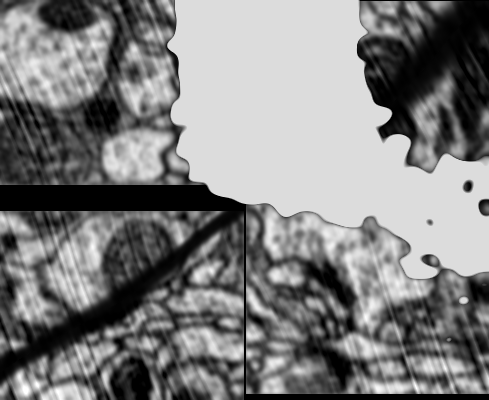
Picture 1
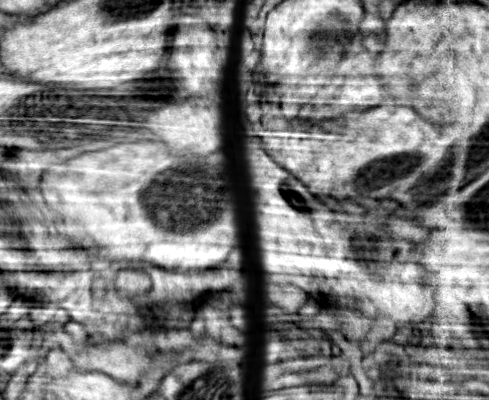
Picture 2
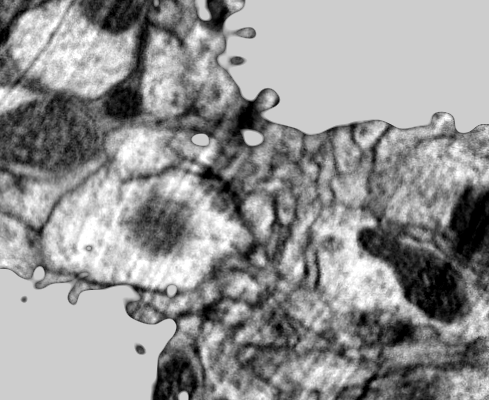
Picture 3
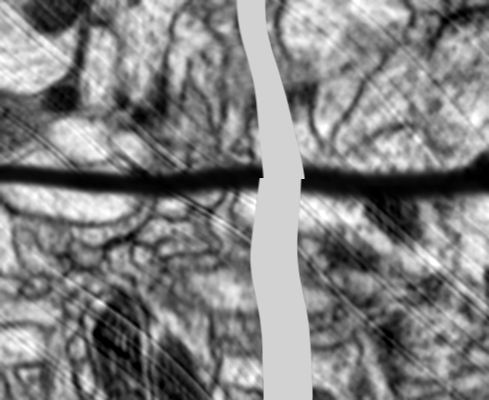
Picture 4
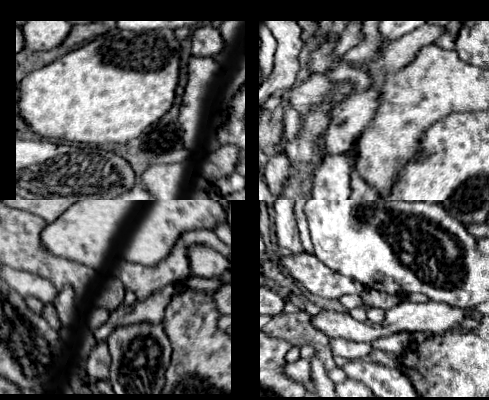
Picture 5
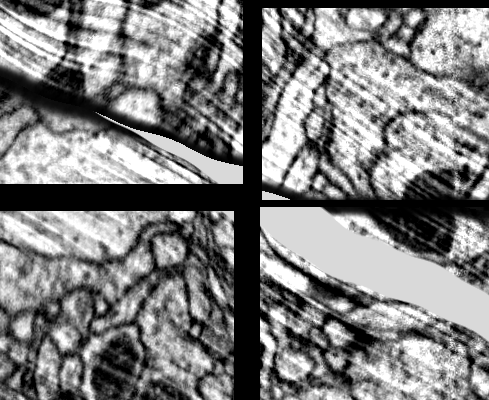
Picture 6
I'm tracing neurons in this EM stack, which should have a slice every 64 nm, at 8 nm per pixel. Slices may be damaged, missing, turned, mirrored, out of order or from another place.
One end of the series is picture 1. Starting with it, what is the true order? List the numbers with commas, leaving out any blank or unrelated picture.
1, 2, 4, 3, 5, 6

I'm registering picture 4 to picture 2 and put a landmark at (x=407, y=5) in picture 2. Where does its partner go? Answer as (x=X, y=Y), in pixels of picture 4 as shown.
(x=454, y=22)

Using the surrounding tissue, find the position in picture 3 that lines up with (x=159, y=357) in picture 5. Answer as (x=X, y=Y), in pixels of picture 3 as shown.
(x=192, y=376)

